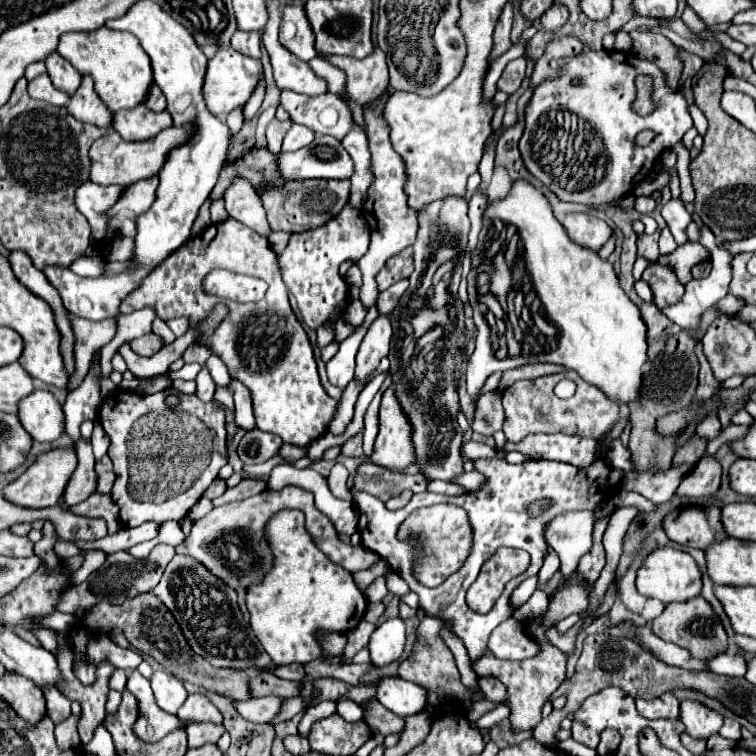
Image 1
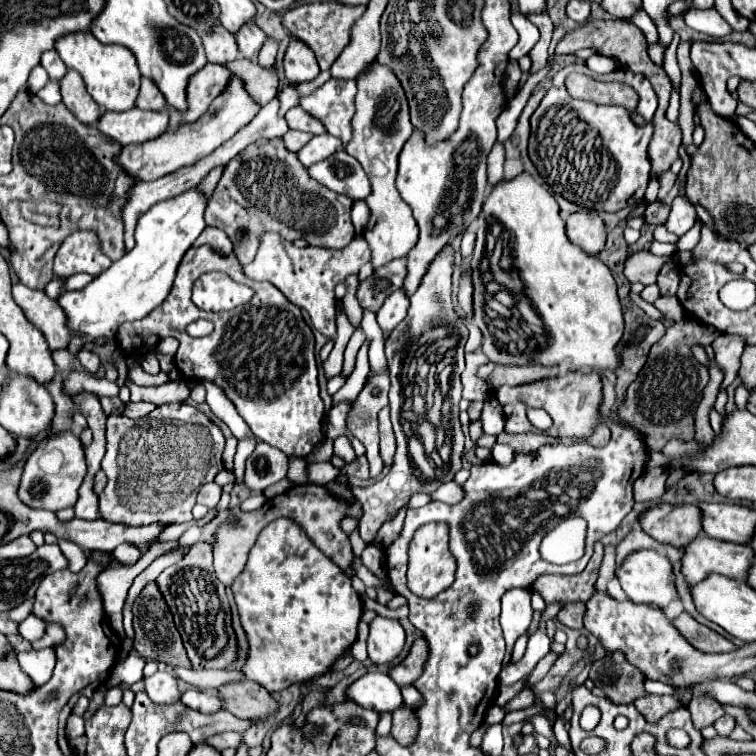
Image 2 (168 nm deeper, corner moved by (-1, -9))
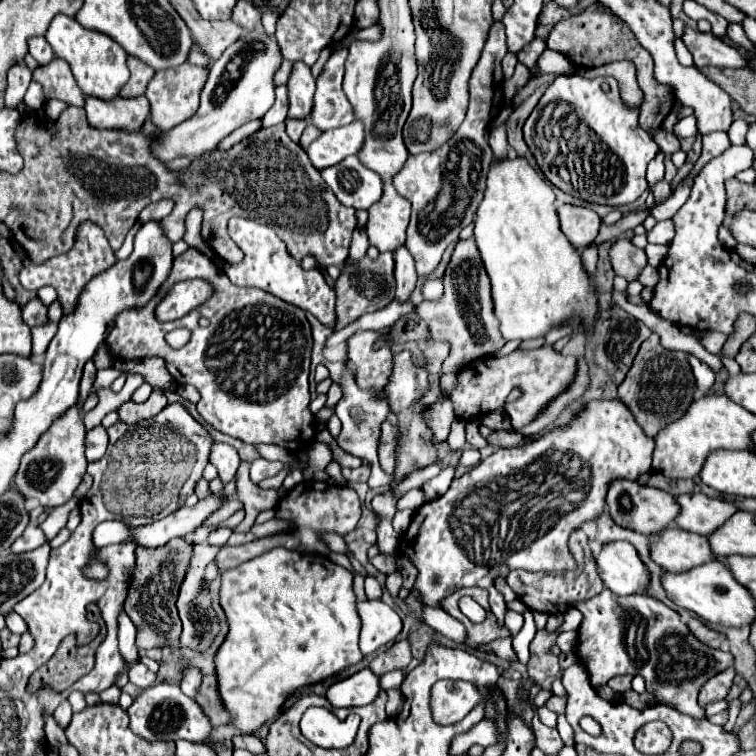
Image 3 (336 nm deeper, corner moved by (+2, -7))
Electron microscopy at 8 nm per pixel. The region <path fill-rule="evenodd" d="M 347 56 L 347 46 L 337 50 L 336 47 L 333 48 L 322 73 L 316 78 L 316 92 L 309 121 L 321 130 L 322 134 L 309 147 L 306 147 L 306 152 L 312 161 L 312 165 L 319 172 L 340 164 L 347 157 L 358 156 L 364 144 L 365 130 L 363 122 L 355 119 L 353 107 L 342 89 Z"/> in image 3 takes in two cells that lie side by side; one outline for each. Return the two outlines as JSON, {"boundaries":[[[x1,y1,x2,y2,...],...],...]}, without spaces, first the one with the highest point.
{"boundaries":[[[333,48,316,78,316,92,309,121,322,132,349,125,354,121,353,107,342,89,348,48]],[[358,119,349,125,328,129,306,147,312,165,321,172,323,169,340,164,345,158,358,156,365,139,363,122]]]}

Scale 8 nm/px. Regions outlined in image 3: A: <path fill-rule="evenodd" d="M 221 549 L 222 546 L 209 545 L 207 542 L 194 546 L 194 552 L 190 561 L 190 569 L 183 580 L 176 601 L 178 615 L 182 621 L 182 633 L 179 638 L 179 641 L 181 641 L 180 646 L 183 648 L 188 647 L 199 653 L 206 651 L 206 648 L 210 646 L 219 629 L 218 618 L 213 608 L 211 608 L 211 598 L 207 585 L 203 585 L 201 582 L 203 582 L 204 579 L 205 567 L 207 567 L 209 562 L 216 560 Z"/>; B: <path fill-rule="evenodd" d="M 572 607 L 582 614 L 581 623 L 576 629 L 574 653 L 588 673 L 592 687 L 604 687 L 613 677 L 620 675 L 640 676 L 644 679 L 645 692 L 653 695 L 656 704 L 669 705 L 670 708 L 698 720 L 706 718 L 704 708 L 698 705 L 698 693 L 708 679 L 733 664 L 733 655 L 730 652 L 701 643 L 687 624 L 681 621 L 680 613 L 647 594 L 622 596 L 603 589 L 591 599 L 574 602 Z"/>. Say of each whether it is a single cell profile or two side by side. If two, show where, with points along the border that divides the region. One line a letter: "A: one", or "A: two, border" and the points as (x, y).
A: one
B: one

